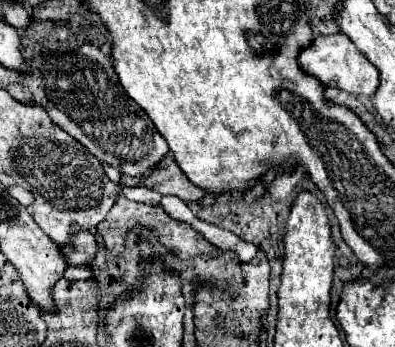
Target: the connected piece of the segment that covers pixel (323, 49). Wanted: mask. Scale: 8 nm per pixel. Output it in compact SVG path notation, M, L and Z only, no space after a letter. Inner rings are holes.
M346 34L318 36L308 48L300 52L298 60L304 72L318 76L324 86L336 86L356 96L374 96L374 92L378 90L378 70L372 68L370 60L366 60L362 52L358 52L354 42Z

